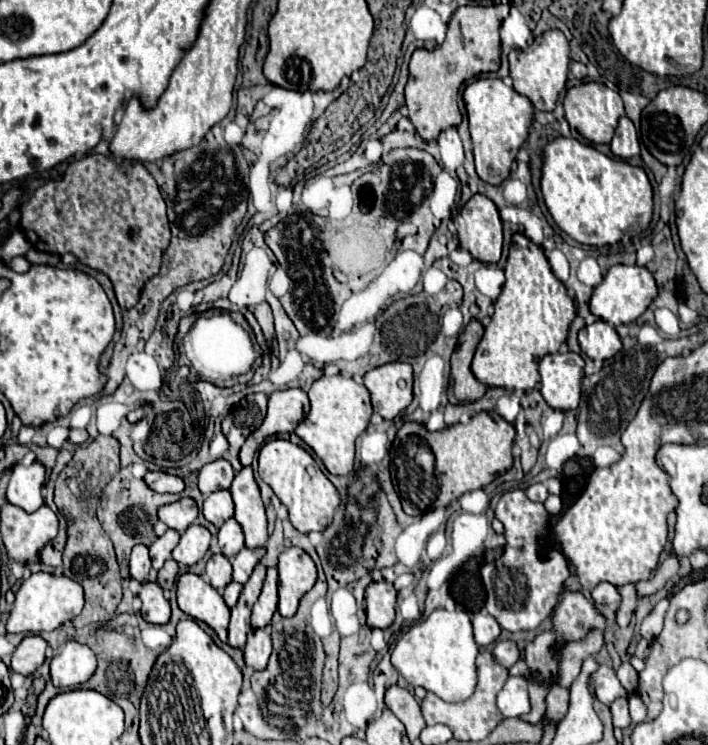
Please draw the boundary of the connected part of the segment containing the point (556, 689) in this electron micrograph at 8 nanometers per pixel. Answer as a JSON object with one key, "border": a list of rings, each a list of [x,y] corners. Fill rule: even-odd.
{"border":[[[552,685],[548,697],[546,697],[546,715],[558,723],[566,713],[566,689],[560,685]]]}

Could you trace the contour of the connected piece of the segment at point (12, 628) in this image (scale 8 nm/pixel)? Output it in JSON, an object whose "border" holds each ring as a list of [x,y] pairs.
{"border":[[[34,573],[18,589],[16,601],[12,605],[6,631],[8,633],[40,633],[54,631],[56,627],[72,621],[84,607],[84,591],[80,585],[64,575],[56,577],[52,573]]]}

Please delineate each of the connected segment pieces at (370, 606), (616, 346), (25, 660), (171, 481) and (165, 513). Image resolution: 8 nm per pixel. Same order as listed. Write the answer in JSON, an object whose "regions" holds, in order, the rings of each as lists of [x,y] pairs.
{"regions":[[[[388,581],[370,583],[366,587],[366,617],[368,627],[386,629],[394,621],[394,605],[396,605],[396,589]]],[[[600,319],[580,329],[578,345],[590,359],[610,359],[622,349],[622,341],[616,329]]],[[[26,635],[12,655],[12,671],[30,677],[42,663],[48,643],[38,635]]],[[[160,471],[146,473],[144,483],[156,493],[182,493],[182,489],[184,489],[184,481],[180,477],[160,473]]],[[[184,497],[176,503],[158,509],[158,519],[178,533],[184,533],[196,521],[196,517],[198,517],[198,507],[190,497]]]]}

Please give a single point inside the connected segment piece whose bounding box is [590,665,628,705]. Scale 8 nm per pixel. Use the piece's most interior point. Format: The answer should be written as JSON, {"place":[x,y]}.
{"place":[608,688]}

